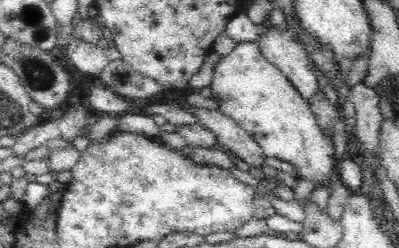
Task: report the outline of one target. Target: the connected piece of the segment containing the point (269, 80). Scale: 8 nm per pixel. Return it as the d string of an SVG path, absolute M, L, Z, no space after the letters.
M240 43L229 54L222 56L215 66L210 87L213 98L219 102L219 110L234 119L234 122L239 124L248 133L248 136L258 143L258 147L262 149L264 156L280 159L288 165L296 167L298 171L296 179L308 181L312 190L326 187L331 195L333 170L338 171L332 137L321 131L315 114L308 105L308 100L295 90L288 77L284 76L280 69L268 63L262 57L262 52L258 49L258 43Z

